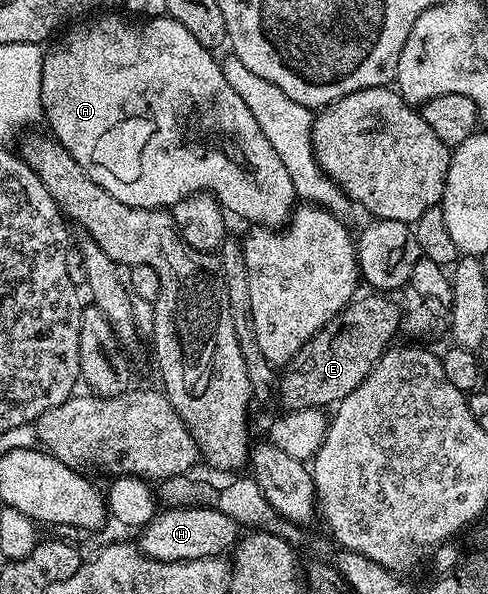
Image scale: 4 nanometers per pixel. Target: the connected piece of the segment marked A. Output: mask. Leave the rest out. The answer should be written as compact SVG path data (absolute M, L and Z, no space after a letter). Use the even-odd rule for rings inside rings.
M101 16L73 24L78 26L70 25L60 35L62 38L44 51L41 108L44 121L49 121L53 129L52 137L90 172L145 170L143 205L148 210L171 208L192 194L208 192L223 203L226 211L238 210L253 222L249 224L284 227L298 201L295 184L291 184L283 160L263 136L263 128L259 128L239 92L227 84L221 62L213 59L214 51L199 44L183 24L168 16L149 16L144 20L97 17Z

